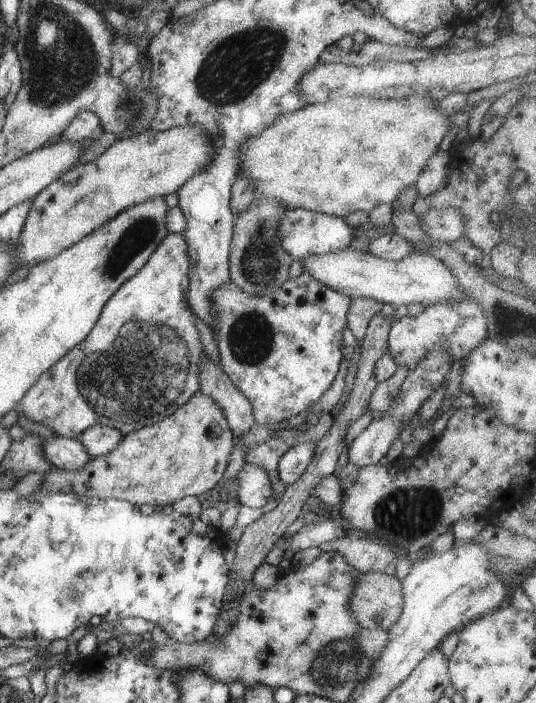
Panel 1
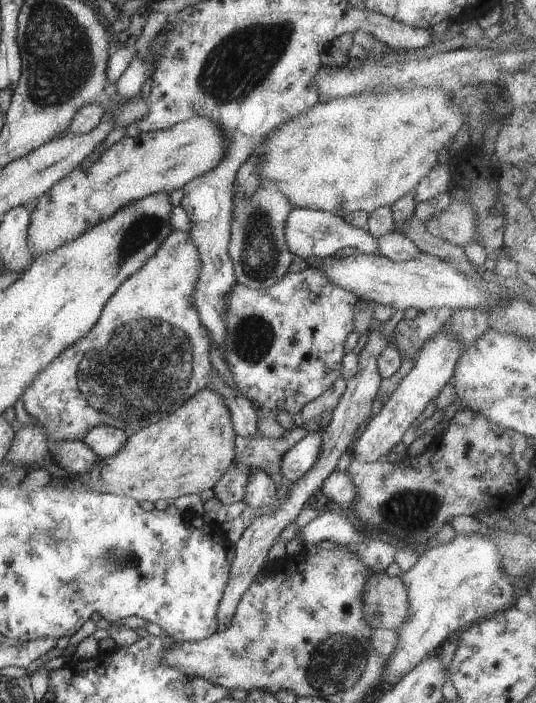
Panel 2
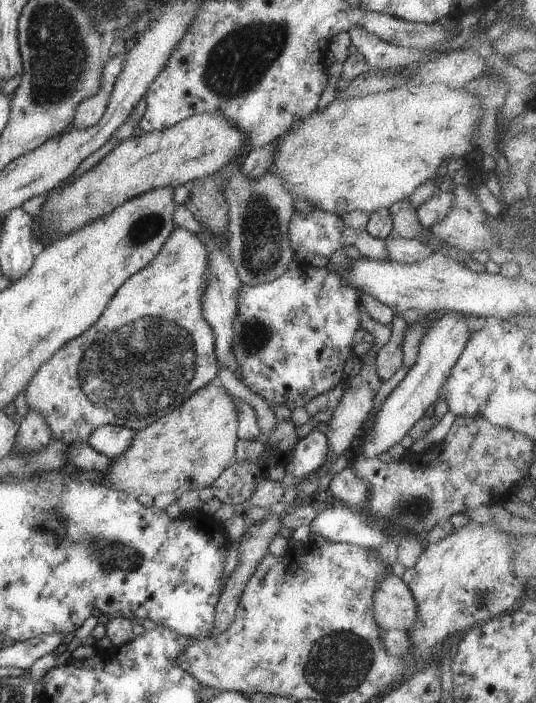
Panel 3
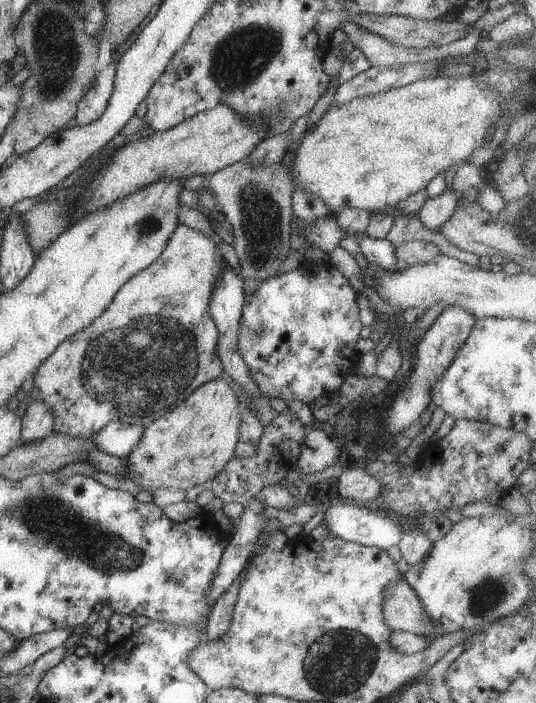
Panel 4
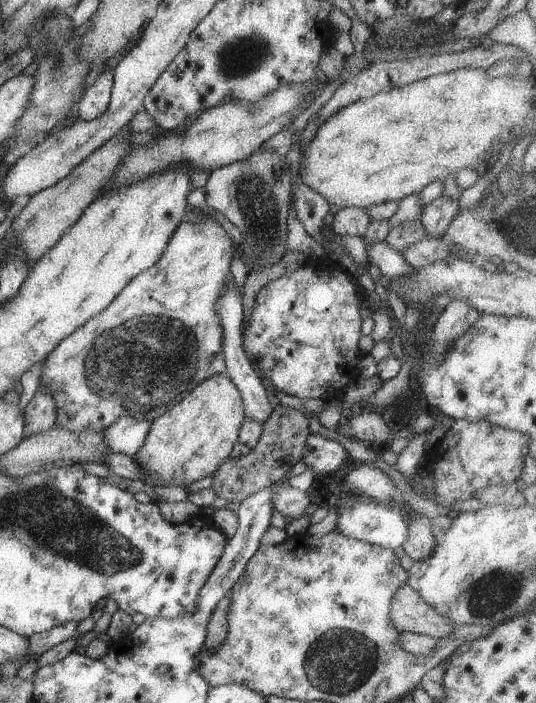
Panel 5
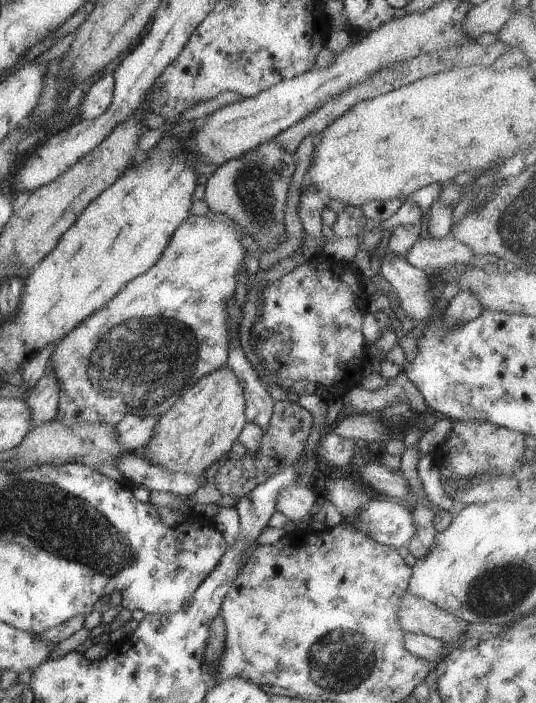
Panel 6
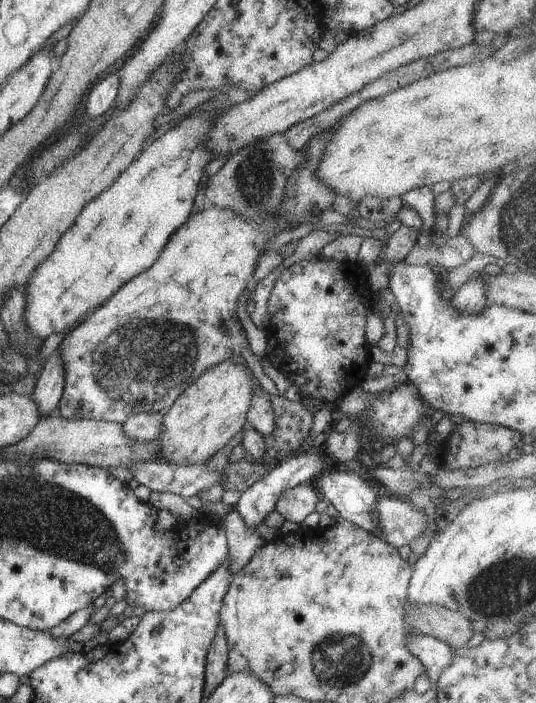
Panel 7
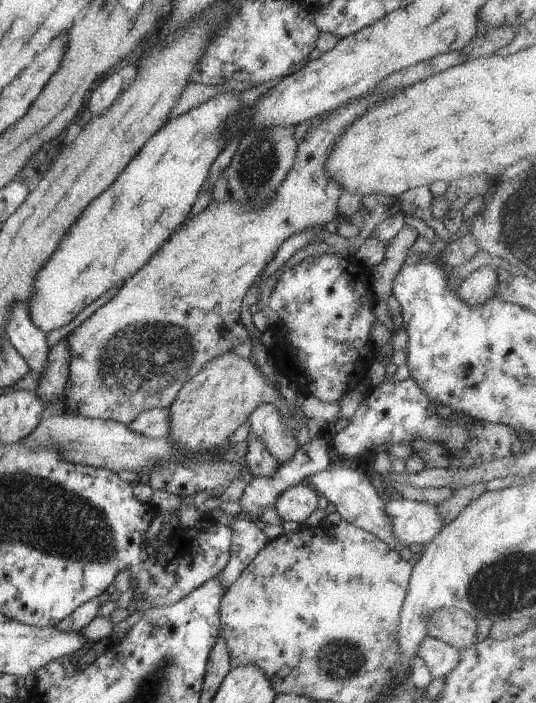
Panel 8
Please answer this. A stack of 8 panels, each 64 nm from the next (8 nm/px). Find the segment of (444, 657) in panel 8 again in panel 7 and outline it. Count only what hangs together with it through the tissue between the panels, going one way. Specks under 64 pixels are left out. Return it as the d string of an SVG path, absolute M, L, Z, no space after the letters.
M410 633L407 636L408 650L424 664L429 679L434 683L452 664L453 648L444 641L424 634Z

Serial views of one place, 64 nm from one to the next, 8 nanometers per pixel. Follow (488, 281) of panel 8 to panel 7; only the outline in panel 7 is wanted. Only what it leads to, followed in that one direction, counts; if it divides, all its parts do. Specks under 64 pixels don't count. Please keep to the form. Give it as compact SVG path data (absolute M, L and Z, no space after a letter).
M483 274L471 276L450 300L460 314L478 314L489 305L486 300L486 280L481 277Z

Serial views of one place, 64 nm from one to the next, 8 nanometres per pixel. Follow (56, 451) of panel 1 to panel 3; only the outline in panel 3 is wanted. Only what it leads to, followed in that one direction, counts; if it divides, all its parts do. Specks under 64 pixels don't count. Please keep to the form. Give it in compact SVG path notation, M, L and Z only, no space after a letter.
M76 442L68 445L66 450L66 463L76 468L77 471L88 472L98 470L106 474L108 468L113 466L114 459L96 452L87 442Z

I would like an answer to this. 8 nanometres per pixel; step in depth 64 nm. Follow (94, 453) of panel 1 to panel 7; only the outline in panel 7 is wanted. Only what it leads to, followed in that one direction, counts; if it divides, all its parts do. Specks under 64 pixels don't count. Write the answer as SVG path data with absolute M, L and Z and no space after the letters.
M143 412L128 416L121 425L130 440L152 442L162 434L162 420L164 415L161 412Z

